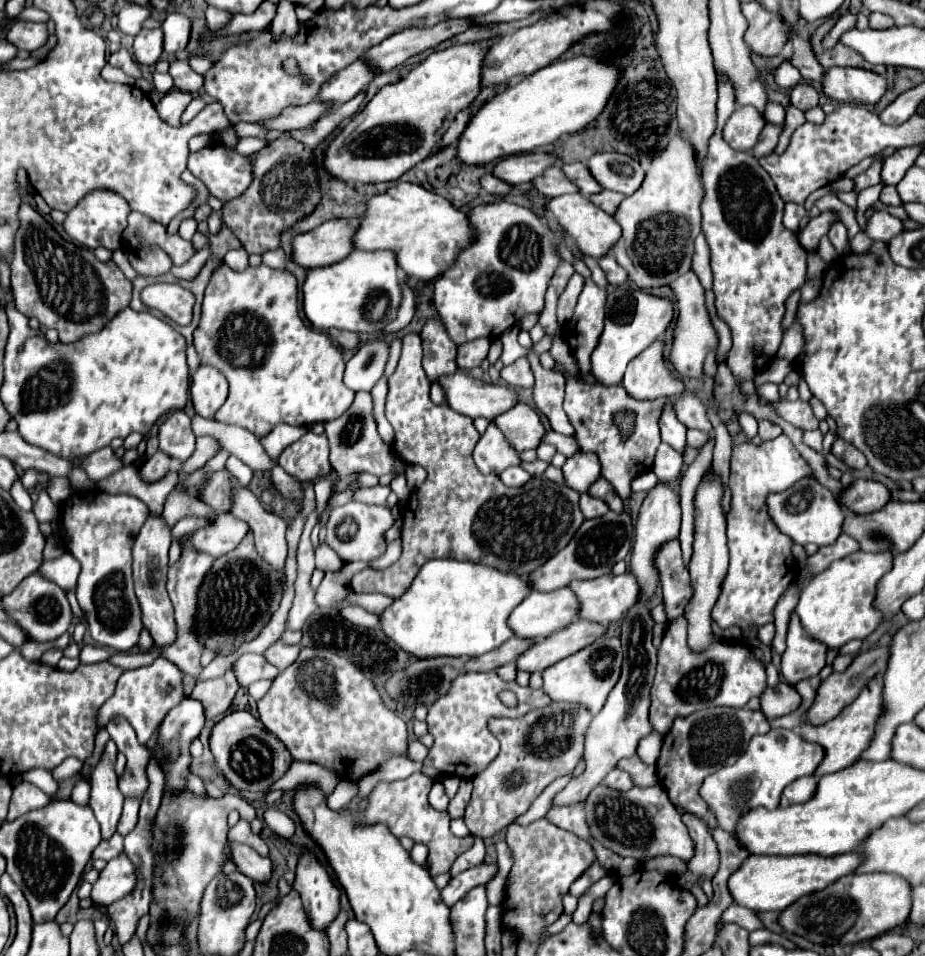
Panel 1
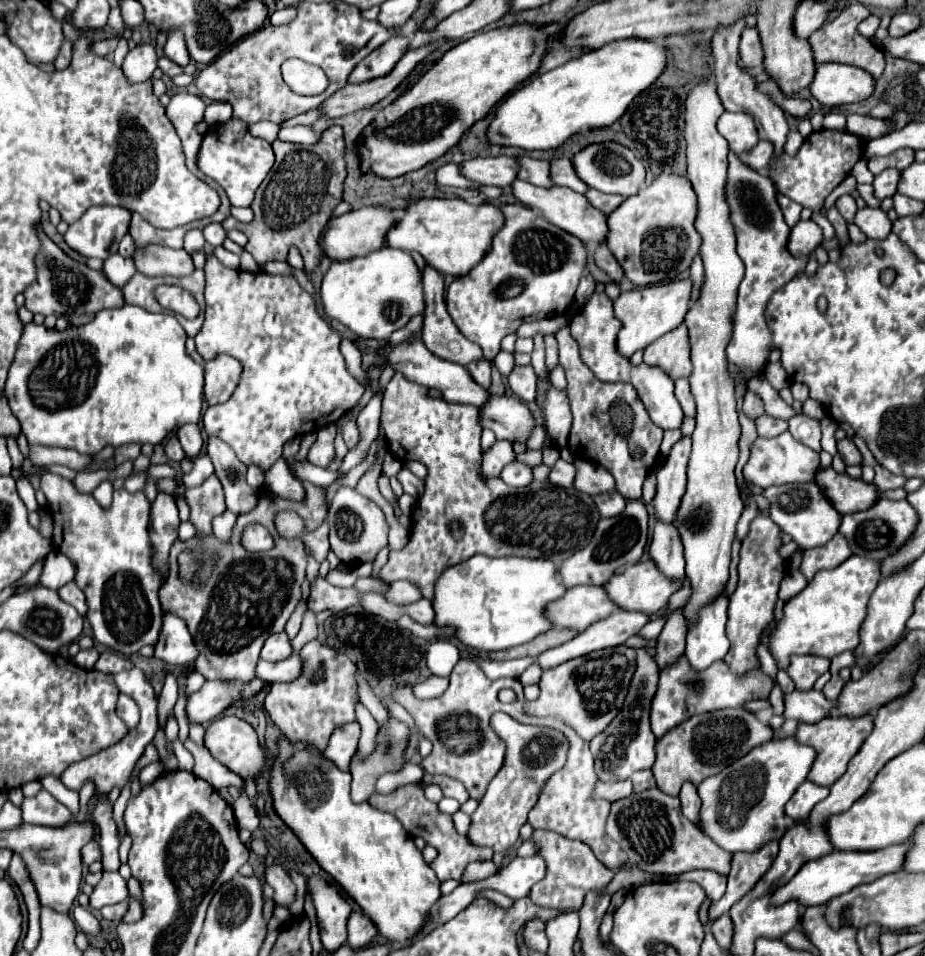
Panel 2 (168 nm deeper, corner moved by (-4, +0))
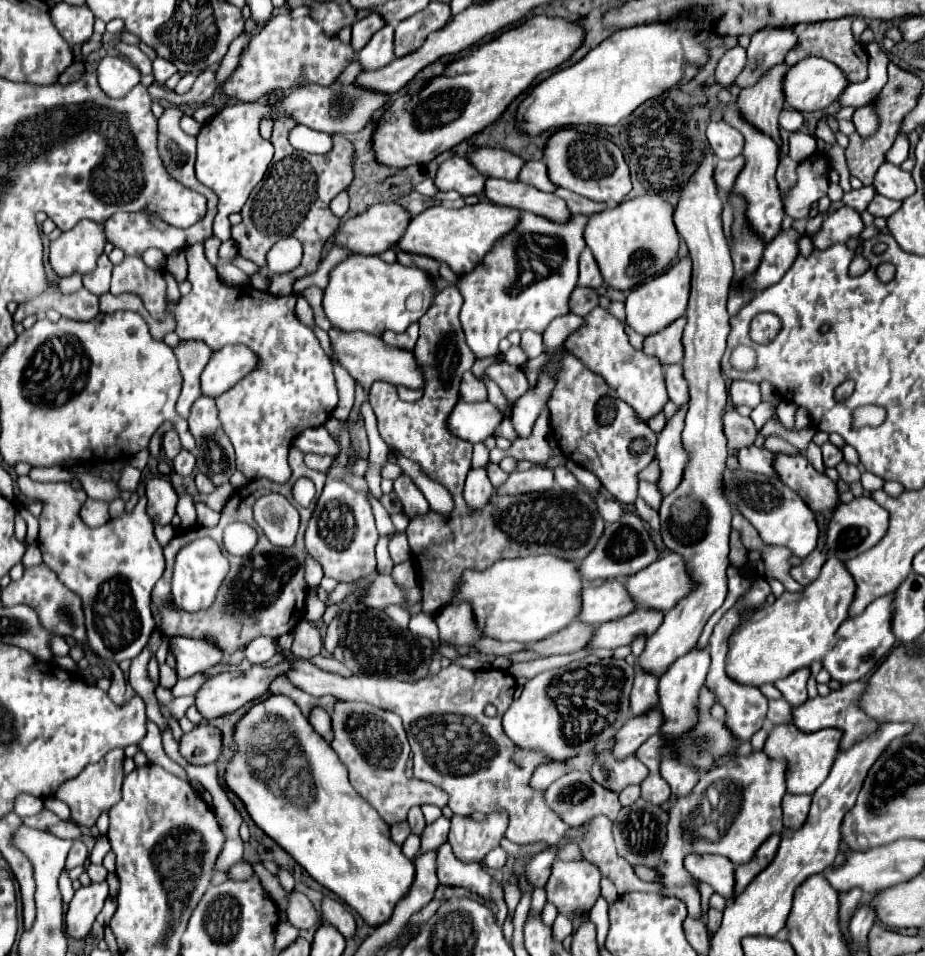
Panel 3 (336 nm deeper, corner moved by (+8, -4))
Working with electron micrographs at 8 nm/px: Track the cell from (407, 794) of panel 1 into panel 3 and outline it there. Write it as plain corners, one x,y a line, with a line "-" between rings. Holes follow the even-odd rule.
444,842
438,850
436,860
436,876
440,884
444,886
460,886
468,892
474,892
478,896
484,896
490,900
490,882
492,878
484,872
480,862
464,864
454,854
448,842

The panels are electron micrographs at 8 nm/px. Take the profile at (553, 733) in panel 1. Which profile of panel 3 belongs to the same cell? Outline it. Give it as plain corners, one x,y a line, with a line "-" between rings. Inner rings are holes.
490,812
484,820
476,822
470,816
452,816
452,828
448,842
452,844
454,856
462,862
482,862
484,856
500,846
508,824
506,812

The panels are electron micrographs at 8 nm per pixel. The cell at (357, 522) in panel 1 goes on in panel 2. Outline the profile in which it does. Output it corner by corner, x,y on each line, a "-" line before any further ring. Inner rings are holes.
340,488
330,506
328,506
328,518
326,518
328,526
330,526
330,550
342,560
342,564
346,566
356,566
356,564
364,564
364,562
374,562
376,554
388,546
388,522
384,518
384,512
366,496
358,494
354,488
-
358,518
362,524
362,532
358,538

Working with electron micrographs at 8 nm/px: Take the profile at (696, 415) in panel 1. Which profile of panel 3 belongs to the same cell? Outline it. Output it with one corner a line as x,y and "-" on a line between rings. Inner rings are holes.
672,364
664,368
666,374
666,388
668,388
668,396
670,400
682,408
688,402
688,386
682,378
682,366
680,364

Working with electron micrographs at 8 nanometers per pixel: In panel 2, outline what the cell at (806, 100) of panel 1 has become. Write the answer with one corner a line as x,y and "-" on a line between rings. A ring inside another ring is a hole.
766,82
764,86
766,86
766,92
770,94
770,98
772,98
784,112
788,112
790,116
794,116
794,118
806,118
806,116
810,116
812,104
810,104
808,100
786,98
786,96
782,96
782,94
778,92
778,88
772,90
772,82

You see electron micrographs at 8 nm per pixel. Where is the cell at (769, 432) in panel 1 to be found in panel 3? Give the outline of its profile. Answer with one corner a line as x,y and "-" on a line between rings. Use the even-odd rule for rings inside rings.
726,410
724,414
724,434
728,438
730,450
740,450
744,446
752,446
758,430
752,422
752,418
740,416
736,410

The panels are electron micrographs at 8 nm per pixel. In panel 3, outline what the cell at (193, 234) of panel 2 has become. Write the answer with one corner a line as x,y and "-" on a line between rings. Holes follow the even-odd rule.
178,250
178,252
172,252
166,260
166,270
174,274
174,278
178,282
182,282
186,278
186,256
184,256
184,250

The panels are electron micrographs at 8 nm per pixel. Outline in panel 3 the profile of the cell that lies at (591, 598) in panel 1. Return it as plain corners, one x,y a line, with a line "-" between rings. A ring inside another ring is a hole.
666,554
644,570
628,576
624,586
636,606
658,612
670,610
692,588
684,562
676,554

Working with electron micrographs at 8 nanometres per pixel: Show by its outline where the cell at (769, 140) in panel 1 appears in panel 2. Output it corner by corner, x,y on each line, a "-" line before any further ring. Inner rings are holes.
760,140
750,152
744,152
740,156
740,160
744,160
746,166
750,166
752,170
758,170
758,172
766,172
766,168
770,166
770,160
772,160
772,152
774,152
774,146
766,140

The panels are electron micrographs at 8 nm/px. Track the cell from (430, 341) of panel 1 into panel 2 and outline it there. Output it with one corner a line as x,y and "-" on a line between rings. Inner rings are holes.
426,264
424,268
424,292
426,292
426,310
424,310
424,330
422,330
422,340
426,344
426,348
430,352
434,352
438,358
456,362
456,364
470,364
470,362
478,362
484,360
482,348
478,348
478,344
466,340
462,336
462,332
456,328
456,324
452,322
448,310
446,310
446,298
444,298
444,274
438,272
436,268
432,268
430,264

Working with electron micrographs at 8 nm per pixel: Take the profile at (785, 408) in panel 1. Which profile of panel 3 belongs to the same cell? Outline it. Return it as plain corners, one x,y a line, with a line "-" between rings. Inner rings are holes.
734,380
728,392
730,392
730,398
732,398
732,402
734,402
736,406
738,406
738,404
746,404
746,406
750,406
750,408
756,408
756,406
762,402
760,388
758,388
758,384
754,384
754,382

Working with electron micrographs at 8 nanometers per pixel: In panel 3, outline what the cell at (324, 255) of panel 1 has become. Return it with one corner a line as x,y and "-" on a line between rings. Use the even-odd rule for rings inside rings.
374,204
366,212
354,216
354,218
348,218
340,226
340,230
334,238
334,244
344,246
352,254
366,254
366,256
382,254
384,250
392,248
400,240
400,236
404,234
404,230
408,226
408,220
410,220
410,214
398,204

